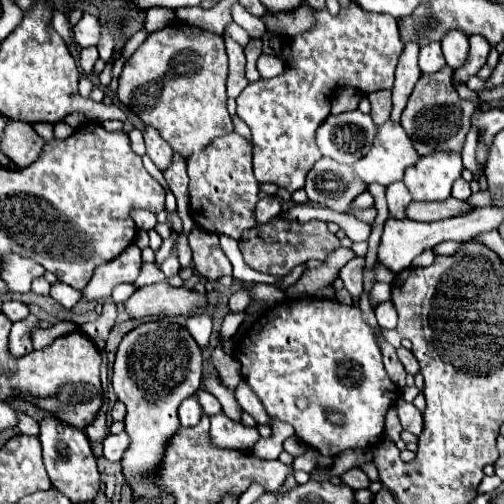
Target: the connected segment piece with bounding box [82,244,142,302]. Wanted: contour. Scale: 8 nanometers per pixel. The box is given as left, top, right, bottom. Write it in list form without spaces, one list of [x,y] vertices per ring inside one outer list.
[[[130,244],[120,256],[94,270],[94,276],[82,290],[82,300],[92,302],[98,298],[108,298],[116,284],[134,282],[140,272],[140,266],[142,266],[140,248],[136,244]]]

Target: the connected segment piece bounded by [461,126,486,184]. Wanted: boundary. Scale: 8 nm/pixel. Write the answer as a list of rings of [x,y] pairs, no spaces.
[[[474,126],[470,128],[470,132],[467,134],[463,150],[461,152],[462,155],[462,163],[463,167],[473,173],[480,171],[480,176],[478,178],[478,182],[480,184],[486,183],[486,177],[484,174],[484,169],[480,168],[477,160],[476,160],[476,147],[478,139],[478,131]]]

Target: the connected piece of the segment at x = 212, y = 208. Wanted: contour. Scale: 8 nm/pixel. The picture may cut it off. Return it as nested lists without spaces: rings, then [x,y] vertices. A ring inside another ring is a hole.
[[[228,132],[212,140],[202,152],[186,158],[190,176],[190,216],[192,220],[212,232],[240,240],[246,228],[256,226],[254,208],[258,202],[260,184],[252,172],[252,142],[236,132]]]

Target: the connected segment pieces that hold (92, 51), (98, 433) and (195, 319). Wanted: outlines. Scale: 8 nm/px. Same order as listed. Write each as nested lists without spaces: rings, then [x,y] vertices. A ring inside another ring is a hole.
[[[92,46],[92,48],[82,48],[82,54],[80,54],[80,68],[88,74],[92,72],[94,68],[94,62],[98,60],[98,50]]]
[[[104,406],[104,412],[100,412],[98,418],[86,428],[86,434],[88,434],[88,438],[90,438],[92,444],[102,442],[102,440],[108,436],[108,426],[106,426],[106,406]]]
[[[206,310],[188,316],[184,326],[188,328],[188,332],[198,342],[200,348],[206,348],[208,346],[208,340],[210,340],[210,334],[212,334],[212,316]]]

